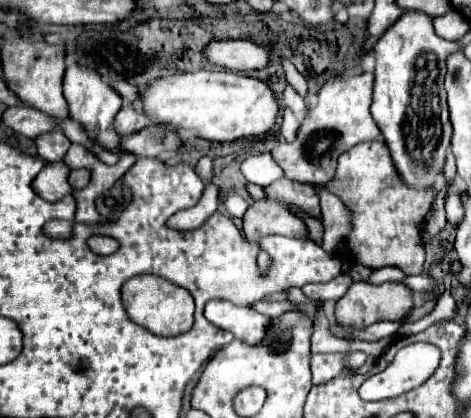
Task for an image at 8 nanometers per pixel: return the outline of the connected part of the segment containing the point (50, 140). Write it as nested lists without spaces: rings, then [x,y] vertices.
[[[52,131],[36,137],[36,145],[38,145],[38,155],[52,163],[52,161],[62,161],[72,143],[66,139],[62,131]]]

